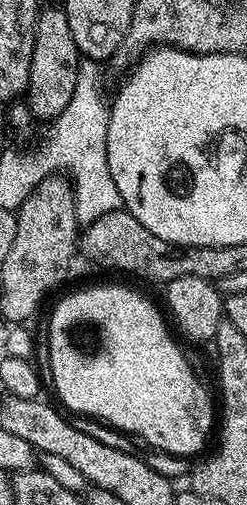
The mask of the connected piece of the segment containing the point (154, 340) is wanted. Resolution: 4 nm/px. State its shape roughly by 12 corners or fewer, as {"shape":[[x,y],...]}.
{"shape":[[69,293],[49,369],[70,414],[192,458],[215,401],[162,310]]}

